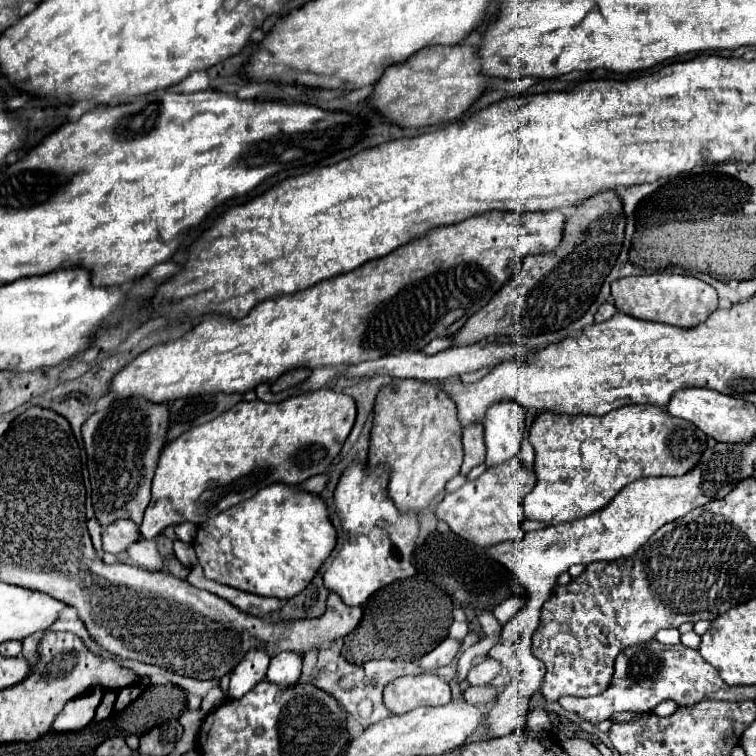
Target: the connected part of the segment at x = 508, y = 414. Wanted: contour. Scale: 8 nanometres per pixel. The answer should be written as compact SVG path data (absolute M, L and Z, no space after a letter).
M502 401L502 405L492 405L484 421L484 439L486 439L486 467L496 467L504 461L514 459L524 439L524 409L518 409L514 401Z

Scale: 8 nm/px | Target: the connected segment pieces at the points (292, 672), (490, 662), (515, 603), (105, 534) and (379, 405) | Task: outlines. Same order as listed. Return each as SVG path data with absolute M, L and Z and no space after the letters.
M280 653L270 659L266 679L278 687L294 687L302 669L302 657L298 653Z
M484 659L476 667L470 669L466 681L470 685L488 685L500 673L500 663L496 659Z
M514 595L514 597L510 597L506 599L506 601L502 601L496 609L494 609L494 617L504 625L504 623L508 623L514 615L516 615L516 611L518 609L522 609L522 605L524 605L524 597L518 597L518 595Z
M118 519L102 529L102 549L108 553L120 553L138 539L138 529L130 519Z
M394 379L392 385L378 393L374 411L368 465L386 465L390 471L388 497L400 513L414 511L416 515L422 515L432 499L444 491L444 485L460 473L464 461L460 443L462 427L456 419L456 405L438 385L414 379Z

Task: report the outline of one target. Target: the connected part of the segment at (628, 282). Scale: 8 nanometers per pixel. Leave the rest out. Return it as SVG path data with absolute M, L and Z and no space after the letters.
M638 275L624 277L612 283L612 299L618 311L636 319L658 321L676 327L696 327L718 309L718 293L702 279L690 275Z

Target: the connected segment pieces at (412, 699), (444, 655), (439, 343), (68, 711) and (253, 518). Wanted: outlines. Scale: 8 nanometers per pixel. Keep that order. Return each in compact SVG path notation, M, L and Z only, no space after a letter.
M434 673L400 677L384 689L384 705L394 715L402 715L422 705L446 705L448 701L450 685Z
M444 639L434 651L426 653L422 659L420 659L420 669L424 671L434 671L438 667L446 667L452 663L452 659L456 657L456 651L460 649L460 643L454 641L454 639Z
M434 339L434 341L430 341L422 351L424 351L426 355L434 355L434 353L444 351L444 349L448 349L448 347L452 347L452 339Z
M102 689L82 695L74 701L68 701L66 707L56 715L56 719L52 723L52 731L68 733L68 731L84 729L92 721L100 699L102 699Z
M268 485L266 489L260 489L252 499L246 499L202 523L194 539L198 563L202 565L208 579L246 593L276 599L292 599L294 595L298 595L312 581L320 565L328 559L334 545L336 529L328 519L324 501L318 495L300 491L292 485Z

